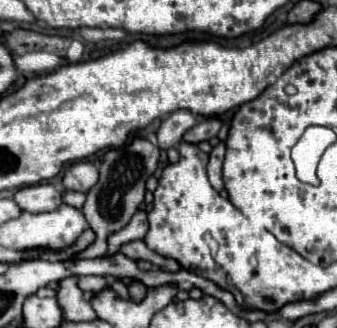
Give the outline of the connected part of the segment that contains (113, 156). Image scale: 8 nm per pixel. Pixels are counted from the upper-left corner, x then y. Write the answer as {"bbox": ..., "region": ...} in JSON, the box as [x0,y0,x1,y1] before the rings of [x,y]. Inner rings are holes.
{"bbox":[72,139,160,259],"region":[[[134,139],[132,143],[118,147],[118,149],[110,149],[104,155],[104,161],[100,167],[100,181],[88,191],[86,203],[82,207],[88,227],[96,233],[96,239],[90,247],[86,247],[82,253],[74,255],[72,259],[82,259],[82,257],[94,259],[94,257],[102,257],[106,253],[108,235],[124,229],[130,223],[132,215],[142,205],[144,193],[146,193],[146,179],[156,171],[158,157],[160,157],[160,149],[146,139]]]}

